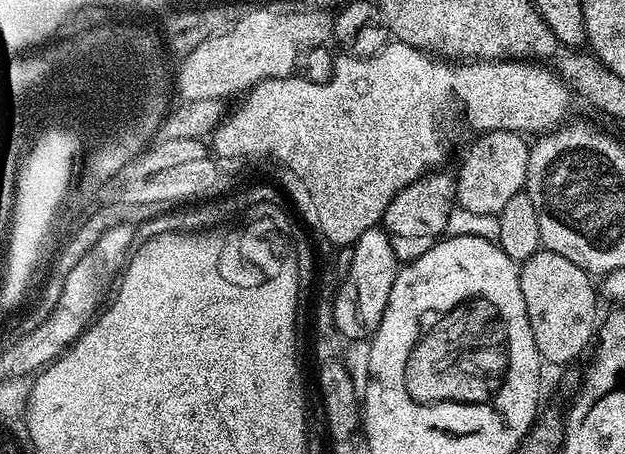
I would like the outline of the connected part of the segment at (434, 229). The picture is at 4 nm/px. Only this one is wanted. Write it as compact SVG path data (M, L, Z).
M429 172L414 184L402 188L402 192L398 192L398 196L394 196L386 208L382 226L388 231L396 257L401 263L418 260L418 256L440 241L446 231L446 220L454 208L456 192L453 175L440 173L444 172Z

